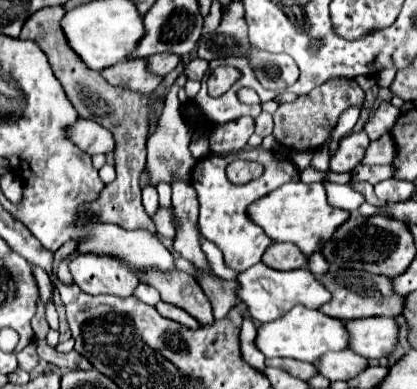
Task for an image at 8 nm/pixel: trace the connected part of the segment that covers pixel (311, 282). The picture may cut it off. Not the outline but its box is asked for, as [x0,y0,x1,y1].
[237,263,331,323]

